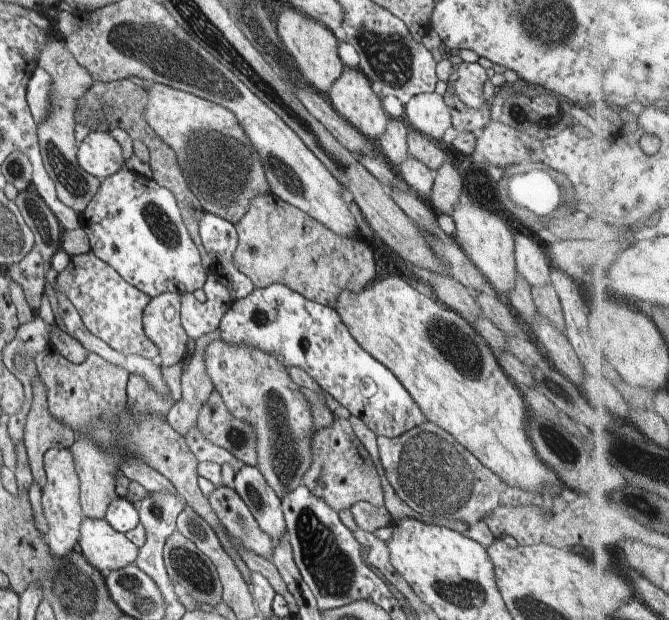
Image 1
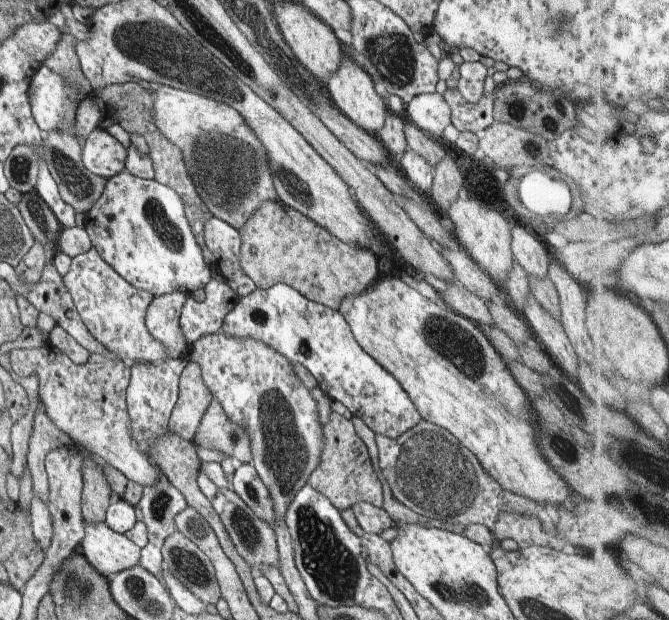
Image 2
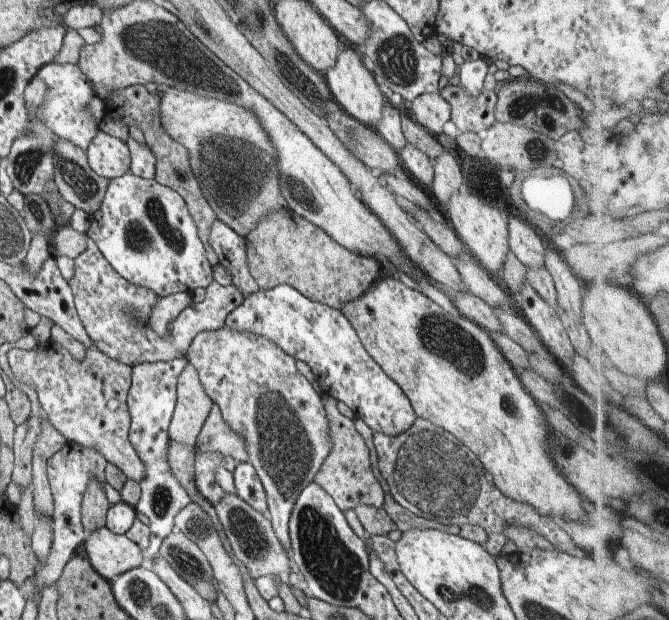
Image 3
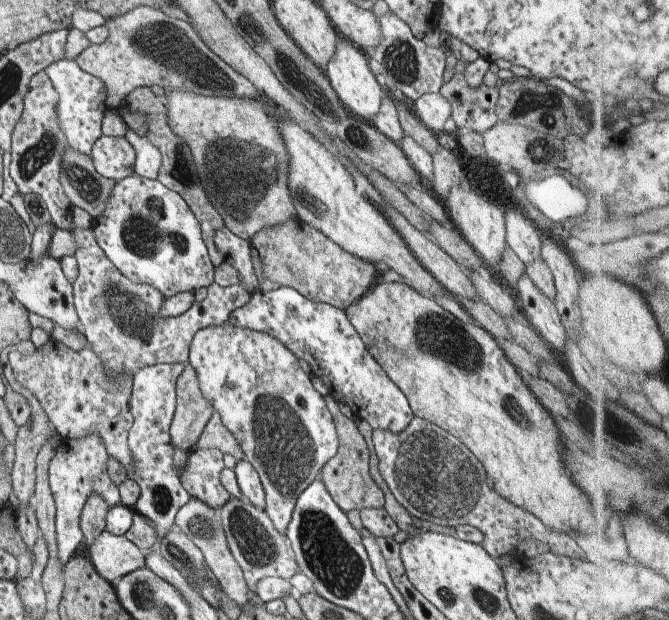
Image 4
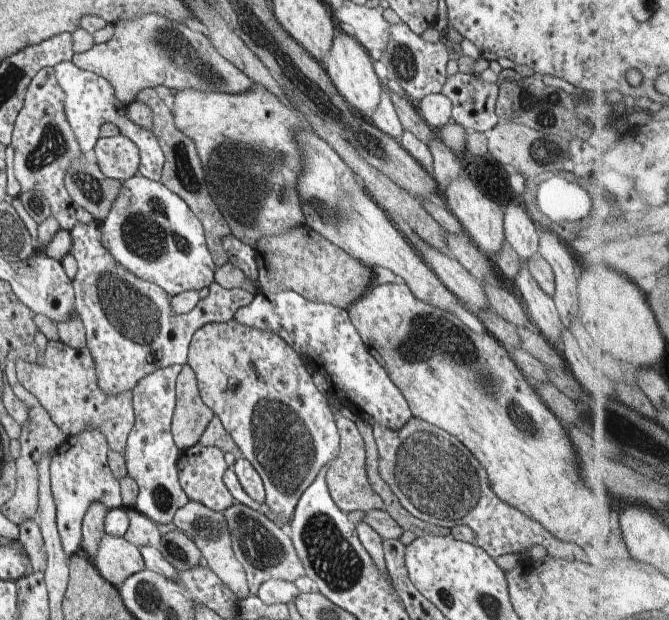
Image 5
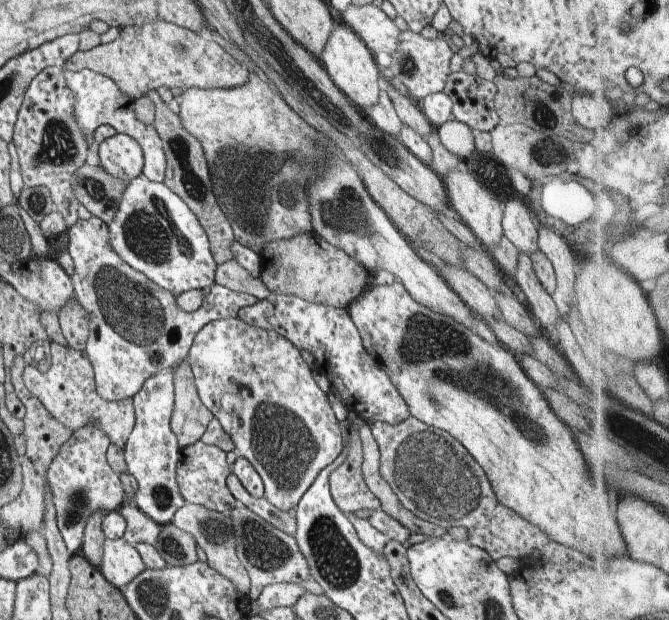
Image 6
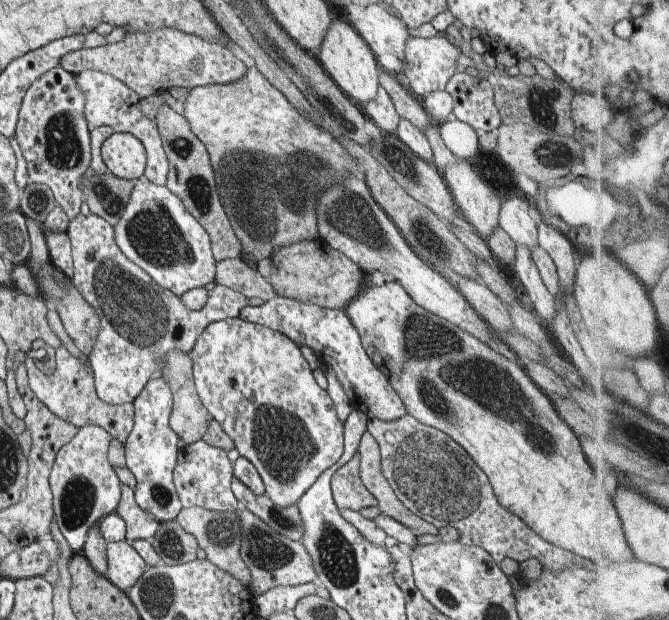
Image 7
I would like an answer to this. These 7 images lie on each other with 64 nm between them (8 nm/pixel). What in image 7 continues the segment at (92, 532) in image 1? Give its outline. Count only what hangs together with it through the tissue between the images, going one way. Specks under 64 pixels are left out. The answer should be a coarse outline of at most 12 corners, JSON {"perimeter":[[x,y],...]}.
{"perimeter":[[126,539],[107,543],[105,576],[125,593],[148,567]]}

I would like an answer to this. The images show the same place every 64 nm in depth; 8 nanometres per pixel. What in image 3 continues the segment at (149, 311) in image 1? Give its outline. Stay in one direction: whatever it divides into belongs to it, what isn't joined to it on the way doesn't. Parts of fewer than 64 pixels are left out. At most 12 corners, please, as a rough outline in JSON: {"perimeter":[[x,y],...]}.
{"perimeter":[[183,292],[158,297],[148,326],[164,337],[168,324],[191,304]]}

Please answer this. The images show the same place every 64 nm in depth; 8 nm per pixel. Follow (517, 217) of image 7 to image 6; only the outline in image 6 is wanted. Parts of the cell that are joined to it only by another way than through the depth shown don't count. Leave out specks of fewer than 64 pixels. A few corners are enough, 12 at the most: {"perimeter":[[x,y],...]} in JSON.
{"perimeter":[[503,205],[503,234],[519,252],[539,249],[539,232],[528,206]]}

